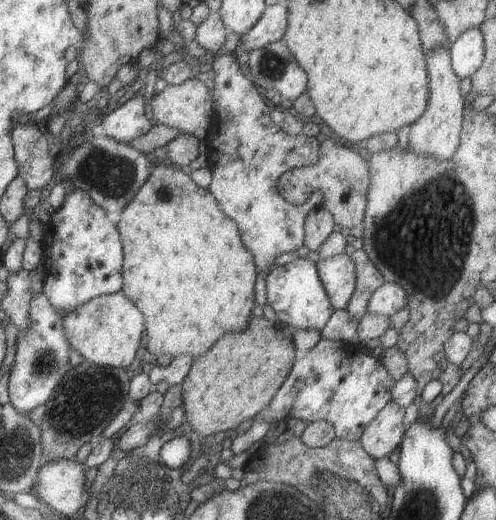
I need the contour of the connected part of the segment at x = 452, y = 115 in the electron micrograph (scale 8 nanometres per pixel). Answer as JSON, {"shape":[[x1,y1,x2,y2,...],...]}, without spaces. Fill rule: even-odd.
{"shape":[[437,46,426,53,427,72,430,80,429,102,425,112,410,124,408,146,417,156,433,156,437,160,449,160,461,140,465,98,461,95,461,79,452,67,450,48]]}

